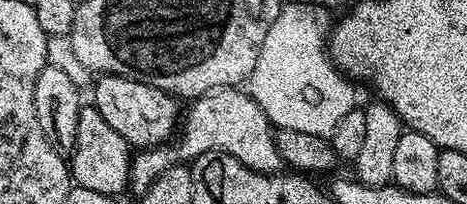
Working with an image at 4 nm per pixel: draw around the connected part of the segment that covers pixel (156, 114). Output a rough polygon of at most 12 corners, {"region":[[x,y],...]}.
{"region":[[102,74],[93,108],[141,150],[179,127],[179,101],[132,78]]}

